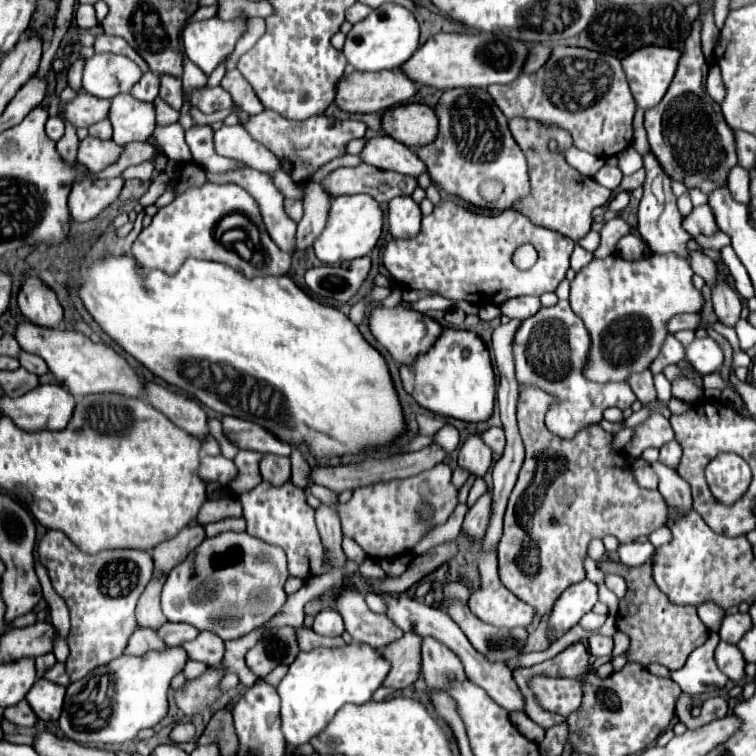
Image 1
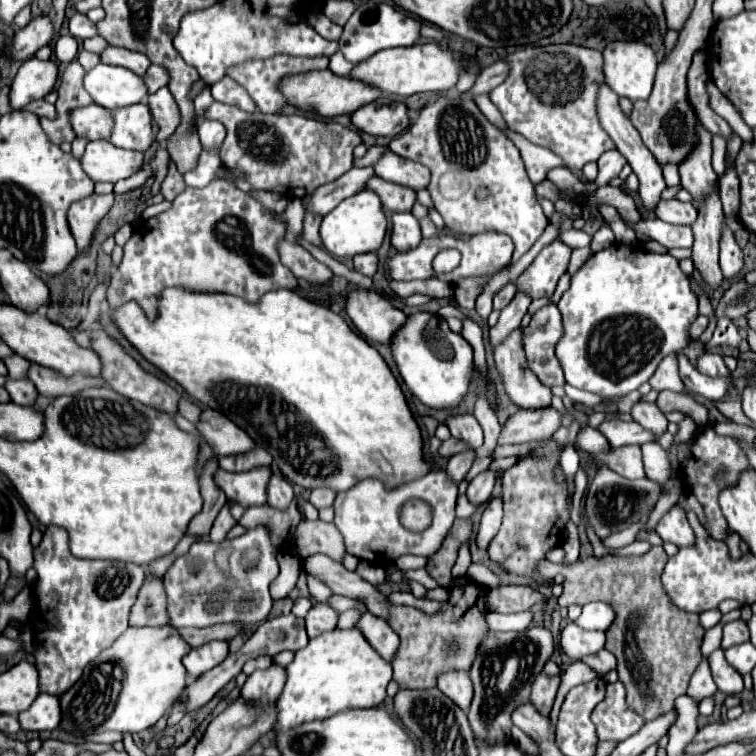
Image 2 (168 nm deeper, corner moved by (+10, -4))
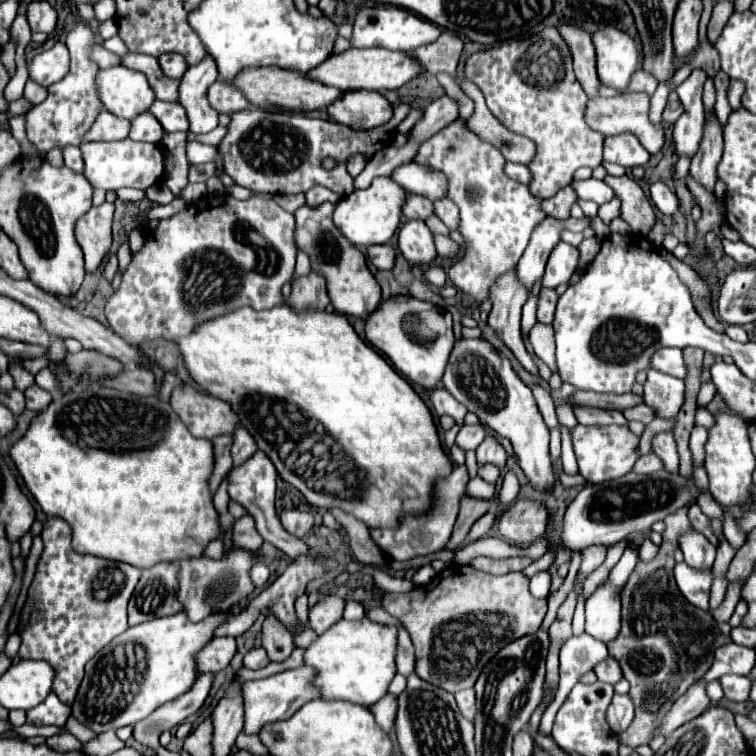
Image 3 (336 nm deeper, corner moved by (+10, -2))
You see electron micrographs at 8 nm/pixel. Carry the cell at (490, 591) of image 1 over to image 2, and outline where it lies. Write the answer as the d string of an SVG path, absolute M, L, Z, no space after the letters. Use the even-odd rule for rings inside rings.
M500 496L492 498L482 514L482 522L480 522L480 528L478 528L478 536L476 536L476 542L482 550L488 548L492 536L496 536L498 528L500 528L500 520L502 520L502 500Z

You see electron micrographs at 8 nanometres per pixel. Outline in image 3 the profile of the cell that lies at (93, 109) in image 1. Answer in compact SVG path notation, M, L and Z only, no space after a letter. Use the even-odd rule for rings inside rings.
M100 110L98 118L94 120L92 128L84 134L84 142L90 140L122 140L128 136L130 122L124 118L116 118L108 110Z

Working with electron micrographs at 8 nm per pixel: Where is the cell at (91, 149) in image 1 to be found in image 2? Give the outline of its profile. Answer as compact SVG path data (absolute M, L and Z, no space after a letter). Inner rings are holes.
M110 140L88 142L82 156L82 168L94 182L112 182L130 178L144 164L144 154L114 146Z

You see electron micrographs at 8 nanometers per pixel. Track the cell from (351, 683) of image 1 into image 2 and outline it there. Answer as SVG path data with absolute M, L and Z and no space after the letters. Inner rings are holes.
M354 626L348 630L334 628L328 634L310 638L308 646L298 650L294 660L286 666L288 670L288 680L286 686L278 698L278 722L276 730L300 726L306 720L318 720L318 718L328 718L336 712L342 712L346 708L374 708L380 706L386 698L386 686L392 680L392 664L386 662L364 638L364 634Z

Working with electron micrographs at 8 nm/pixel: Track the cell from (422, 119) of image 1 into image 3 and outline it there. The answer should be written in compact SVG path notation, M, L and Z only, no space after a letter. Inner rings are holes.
M356 90L344 92L338 102L328 106L328 114L350 128L376 128L390 122L394 108L378 92Z

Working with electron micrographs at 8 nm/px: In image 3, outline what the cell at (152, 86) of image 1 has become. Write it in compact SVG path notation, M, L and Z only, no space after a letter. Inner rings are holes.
M162 54L158 58L158 62L160 62L164 76L168 76L172 80L182 78L182 74L186 70L186 62L184 62L184 58L180 58L180 54Z

